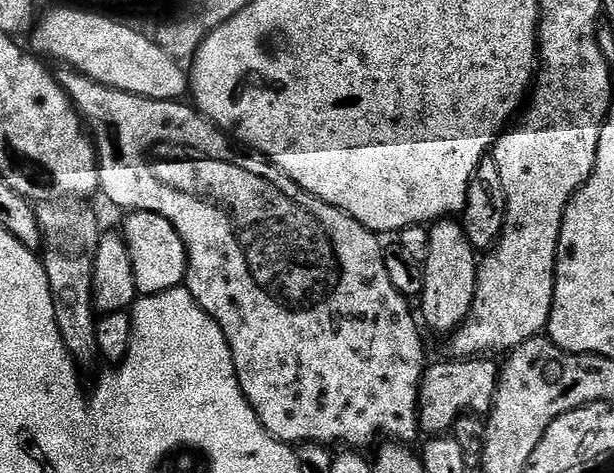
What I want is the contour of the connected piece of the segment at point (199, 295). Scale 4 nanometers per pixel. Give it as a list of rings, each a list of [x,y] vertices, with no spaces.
[[[67,72],[67,73],[64,73],[64,75],[65,75],[65,76],[64,76],[64,78],[61,78],[61,85],[62,85],[62,87],[63,87],[63,89],[64,89],[64,90],[65,90],[65,91],[66,91],[66,93],[67,93],[67,97],[68,97],[68,98],[70,98],[70,99],[71,99],[71,101],[72,101],[72,103],[73,103],[73,105],[74,105],[74,107],[75,107],[75,109],[76,109],[76,111],[77,111],[77,113],[78,113],[78,115],[79,115],[79,117],[80,117],[80,119],[82,119],[82,121],[83,121],[83,122],[84,122],[84,123],[85,123],[85,126],[86,126],[86,129],[87,129],[87,130],[88,130],[88,131],[89,131],[89,137],[90,137],[90,139],[91,139],[91,141],[92,141],[92,143],[93,143],[93,145],[94,145],[94,148],[95,148],[95,157],[96,157],[96,158],[97,158],[97,159],[98,159],[98,161],[99,161],[99,190],[100,190],[100,191],[101,191],[101,194],[104,194],[104,196],[105,196],[105,197],[107,197],[107,198],[108,198],[108,200],[109,200],[109,201],[111,201],[111,202],[112,202],[112,204],[113,204],[113,205],[115,205],[115,206],[120,206],[120,208],[121,208],[121,209],[123,209],[123,212],[130,212],[130,211],[133,211],[133,210],[144,210],[144,211],[145,211],[145,212],[153,212],[153,213],[154,213],[154,214],[156,214],[156,215],[157,215],[157,216],[163,216],[163,217],[164,217],[164,218],[165,218],[165,220],[169,220],[169,224],[171,224],[171,225],[172,225],[172,228],[173,228],[173,229],[174,229],[174,230],[175,230],[175,232],[176,232],[176,234],[177,234],[177,236],[181,236],[181,240],[182,240],[182,241],[183,241],[183,248],[184,248],[184,252],[185,252],[185,253],[186,253],[186,254],[187,254],[187,276],[186,276],[186,279],[185,279],[185,288],[186,288],[186,289],[187,289],[187,291],[189,291],[189,292],[190,292],[190,293],[191,293],[191,295],[192,295],[192,296],[193,296],[193,300],[194,300],[194,301],[195,301],[195,303],[197,303],[197,305],[198,305],[198,306],[199,306],[199,307],[200,307],[200,308],[202,308],[202,310],[203,310],[203,311],[205,311],[205,313],[207,313],[207,314],[208,314],[208,315],[209,315],[209,316],[210,316],[210,318],[212,318],[212,320],[214,320],[214,321],[215,321],[215,322],[216,322],[216,324],[218,324],[218,325],[219,325],[219,327],[220,327],[220,328],[221,328],[221,332],[222,332],[222,333],[223,333],[223,335],[224,335],[224,336],[225,336],[225,340],[226,340],[226,341],[227,341],[227,344],[228,344],[228,346],[229,346],[229,348],[230,348],[230,349],[231,349],[231,360],[232,360],[232,362],[233,362],[233,364],[234,364],[234,365],[235,365],[235,376],[236,376],[236,378],[237,378],[237,380],[238,380],[238,381],[239,381],[239,388],[240,388],[240,390],[241,390],[241,392],[242,392],[242,393],[243,393],[243,395],[244,395],[244,397],[246,397],[246,398],[247,398],[247,403],[249,403],[249,404],[250,404],[250,405],[251,405],[251,407],[252,407],[252,408],[253,408],[253,412],[254,412],[254,413],[255,413],[255,415],[257,415],[257,417],[258,417],[258,418],[259,418],[259,422],[260,422],[260,424],[261,424],[261,425],[263,425],[263,426],[264,426],[264,427],[265,427],[265,428],[266,428],[266,430],[268,430],[268,432],[269,432],[269,433],[270,433],[270,434],[271,434],[271,435],[273,435],[273,437],[275,437],[275,438],[276,438],[276,439],[277,439],[277,440],[278,440],[278,441],[279,441],[279,442],[285,442],[285,443],[288,443],[288,444],[302,444],[302,443],[305,443],[305,442],[317,442],[317,443],[320,443],[320,444],[332,444],[332,443],[331,443],[331,442],[340,442],[340,443],[339,443],[339,444],[338,444],[338,445],[339,445],[339,446],[340,446],[340,447],[343,447],[343,448],[364,448],[364,447],[363,447],[363,446],[371,446],[371,445],[372,445],[372,446],[371,446],[371,447],[374,447],[374,446],[375,446],[375,445],[376,445],[376,443],[378,443],[378,442],[379,442],[379,441],[380,441],[380,439],[379,439],[379,440],[378,440],[378,438],[379,438],[379,437],[383,437],[383,440],[390,440],[390,441],[391,441],[391,442],[392,442],[392,443],[395,443],[395,444],[411,444],[411,441],[413,441],[413,440],[414,440],[414,438],[415,438],[415,437],[417,437],[417,436],[418,436],[418,437],[420,437],[420,434],[421,434],[421,431],[420,431],[420,429],[419,429],[419,420],[418,420],[418,405],[419,405],[419,381],[420,381],[420,380],[421,380],[421,379],[422,379],[422,378],[423,378],[423,372],[424,372],[424,369],[425,369],[425,361],[424,361],[424,362],[423,362],[423,338],[422,338],[422,336],[421,336],[421,335],[419,335],[419,330],[420,330],[420,327],[419,327],[419,326],[418,326],[418,325],[417,325],[417,318],[416,318],[416,315],[415,315],[415,314],[414,314],[414,313],[413,313],[413,310],[412,310],[412,314],[413,314],[413,315],[411,315],[411,310],[410,310],[410,308],[409,308],[409,307],[407,307],[407,302],[406,302],[406,300],[405,300],[405,299],[403,299],[403,298],[402,298],[402,296],[401,296],[401,295],[399,295],[399,294],[398,294],[398,292],[397,292],[397,291],[395,291],[395,286],[394,286],[394,284],[393,284],[393,283],[391,283],[391,278],[390,278],[390,276],[389,276],[389,275],[387,275],[387,266],[386,266],[386,264],[385,264],[385,263],[383,263],[383,254],[382,254],[382,252],[381,252],[381,251],[379,251],[379,242],[380,242],[380,239],[379,239],[379,238],[378,238],[378,237],[376,237],[376,235],[375,235],[375,234],[374,234],[374,233],[372,233],[372,231],[370,231],[370,230],[366,230],[366,229],[365,229],[365,227],[363,227],[363,226],[362,226],[362,225],[360,225],[360,223],[359,223],[359,222],[357,222],[357,221],[355,221],[355,220],[353,220],[353,219],[352,219],[352,218],[350,218],[350,219],[349,219],[349,220],[348,220],[348,221],[347,221],[347,234],[345,234],[345,232],[343,232],[343,236],[339,236],[339,238],[337,238],[337,242],[335,242],[335,248],[331,248],[331,246],[329,246],[329,252],[321,252],[321,254],[313,254],[313,232],[315,232],[315,228],[313,228],[313,219],[314,219],[314,218],[315,218],[315,217],[316,217],[316,215],[315,215],[315,214],[314,214],[314,213],[312,213],[312,211],[307,211],[307,210],[305,210],[305,209],[304,209],[304,208],[303,208],[303,207],[301,207],[301,206],[299,206],[299,205],[298,205],[298,204],[297,204],[297,203],[295,203],[295,202],[294,202],[294,200],[293,200],[293,199],[291,199],[291,198],[289,198],[289,197],[288,197],[288,196],[287,196],[287,195],[286,195],[286,194],[285,194],[285,193],[284,193],[284,192],[283,192],[283,191],[281,191],[281,190],[278,190],[278,188],[277,188],[277,187],[275,187],[275,186],[274,186],[274,184],[273,184],[273,183],[271,183],[271,182],[270,182],[270,180],[269,180],[269,179],[267,179],[267,178],[262,178],[262,176],[261,176],[261,175],[259,175],[259,174],[254,174],[254,172],[253,172],[253,171],[251,171],[251,170],[246,170],[246,168],[245,168],[245,167],[243,167],[243,166],[238,166],[238,164],[237,164],[237,163],[235,163],[235,162],[226,162],[226,160],[225,160],[225,159],[223,159],[223,158],[210,158],[210,156],[209,156],[209,155],[207,155],[207,154],[202,154],[202,152],[201,152],[201,151],[199,151],[199,150],[194,150],[194,148],[193,148],[193,147],[191,147],[191,146],[186,146],[186,144],[185,144],[185,143],[183,143],[183,134],[182,134],[182,132],[181,132],[181,131],[179,131],[179,130],[199,130],[199,129],[201,129],[201,128],[202,128],[202,126],[205,126],[205,120],[204,120],[204,118],[203,118],[203,116],[202,116],[202,115],[201,115],[201,114],[199,114],[199,113],[197,113],[197,112],[196,112],[196,111],[195,111],[195,110],[194,110],[194,109],[192,109],[192,107],[191,107],[191,106],[190,106],[190,105],[187,105],[187,106],[188,106],[188,107],[187,107],[187,106],[182,106],[182,105],[183,105],[183,104],[184,104],[184,103],[183,103],[183,102],[182,102],[182,101],[179,101],[179,100],[176,100],[176,101],[174,101],[174,102],[158,102],[158,101],[157,101],[157,100],[149,100],[149,99],[148,99],[148,98],[138,98],[138,97],[137,97],[137,96],[133,96],[133,95],[132,95],[132,94],[126,94],[126,93],[125,93],[125,92],[121,92],[121,91],[120,91],[120,90],[111,90],[111,89],[110,89],[110,88],[108,88],[108,86],[102,86],[102,85],[101,85],[101,84],[97,84],[97,83],[96,83],[96,82],[93,82],[93,81],[91,81],[91,80],[89,80],[89,79],[88,79],[88,78],[86,78],[86,77],[84,77],[84,75],[83,75],[83,74],[77,74],[77,73],[74,73],[74,72]]]

